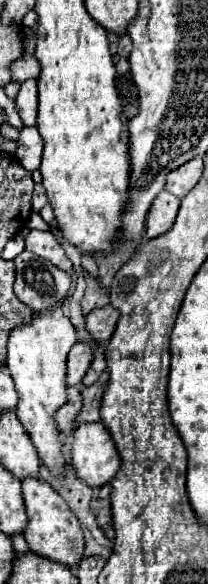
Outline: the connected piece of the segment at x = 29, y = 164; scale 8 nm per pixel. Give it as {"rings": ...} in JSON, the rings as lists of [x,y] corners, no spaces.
{"rings":[[[22,127],[20,129],[16,159],[28,171],[34,171],[34,169],[40,167],[40,159],[42,159],[42,139],[40,139],[40,133],[38,133],[36,127]]]}

